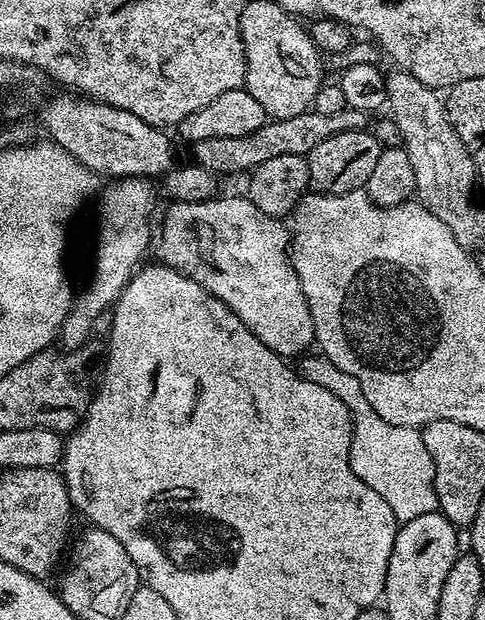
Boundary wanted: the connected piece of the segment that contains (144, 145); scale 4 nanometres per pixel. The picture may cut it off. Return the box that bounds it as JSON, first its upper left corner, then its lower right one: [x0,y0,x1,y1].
[41,92,175,180]

